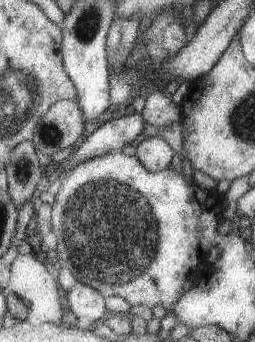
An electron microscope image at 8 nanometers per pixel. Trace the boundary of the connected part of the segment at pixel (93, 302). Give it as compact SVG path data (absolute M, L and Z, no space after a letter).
M74 283L72 289L65 293L68 307L72 313L82 322L91 326L100 324L101 320L108 314L104 307L104 297L95 288L95 285Z

